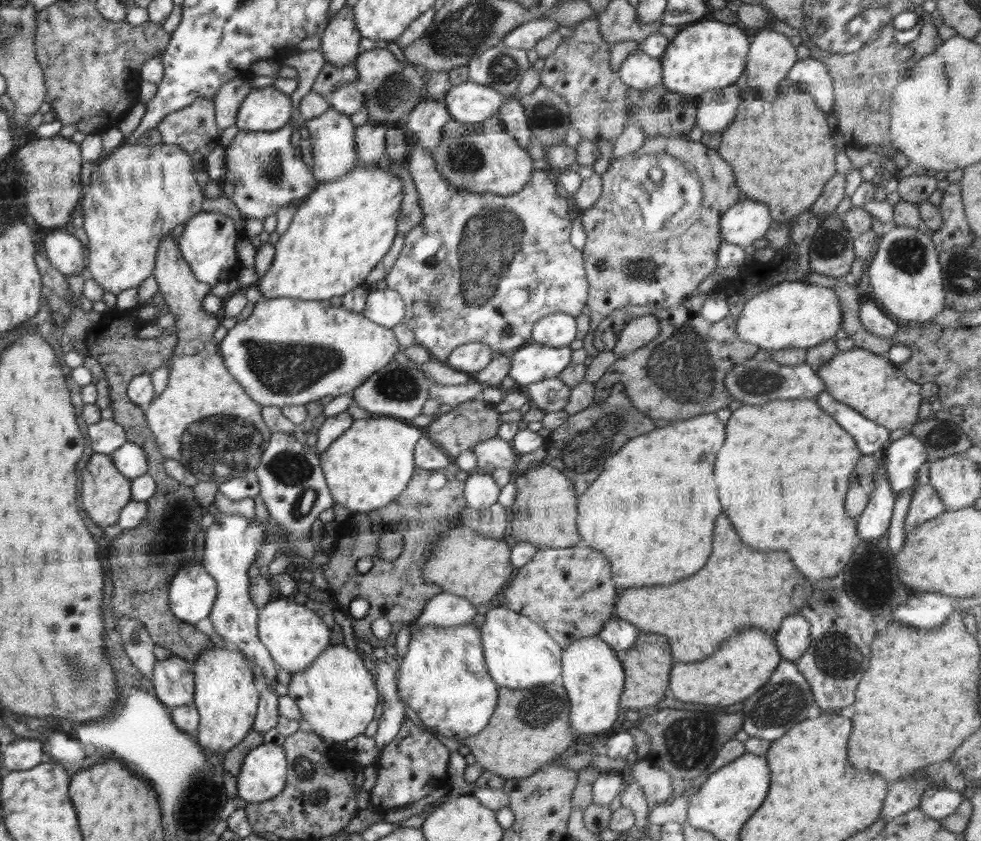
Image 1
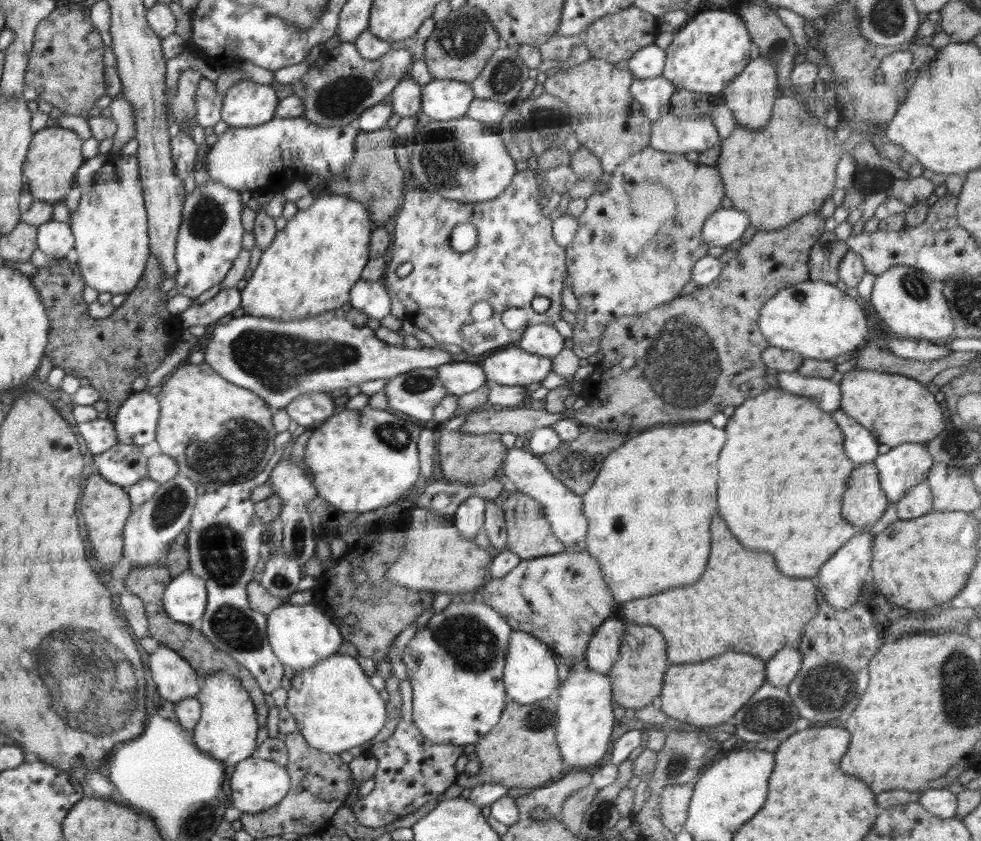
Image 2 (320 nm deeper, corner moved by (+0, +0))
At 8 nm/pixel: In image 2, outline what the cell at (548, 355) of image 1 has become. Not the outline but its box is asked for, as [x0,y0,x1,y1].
[482,348,552,386]

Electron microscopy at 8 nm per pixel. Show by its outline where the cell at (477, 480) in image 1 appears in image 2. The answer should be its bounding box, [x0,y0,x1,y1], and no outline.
[455,496,487,538]

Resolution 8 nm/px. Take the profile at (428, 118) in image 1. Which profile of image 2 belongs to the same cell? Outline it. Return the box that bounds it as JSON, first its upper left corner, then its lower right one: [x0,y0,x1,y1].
[388,77,422,118]

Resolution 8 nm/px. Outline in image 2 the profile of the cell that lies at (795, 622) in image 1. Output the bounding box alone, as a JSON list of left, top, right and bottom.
[765,646,802,687]

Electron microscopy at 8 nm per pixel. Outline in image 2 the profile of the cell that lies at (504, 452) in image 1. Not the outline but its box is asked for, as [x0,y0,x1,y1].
[500,447,588,552]

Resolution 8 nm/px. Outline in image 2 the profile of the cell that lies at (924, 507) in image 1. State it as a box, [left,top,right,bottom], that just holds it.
[895,481,933,520]

